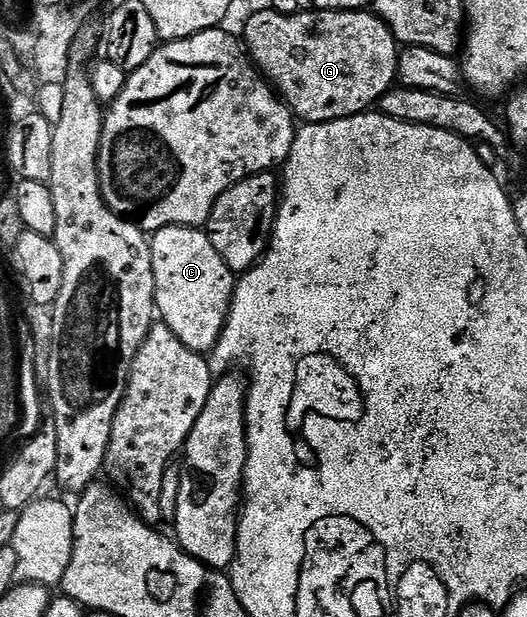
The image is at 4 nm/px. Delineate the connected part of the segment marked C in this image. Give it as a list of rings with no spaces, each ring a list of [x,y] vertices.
[[[190,225],[162,227],[151,234],[150,240],[159,320],[168,325],[190,351],[211,354],[224,330],[237,278],[230,267],[226,267],[222,255],[214,251],[214,243],[210,243],[203,228]]]

